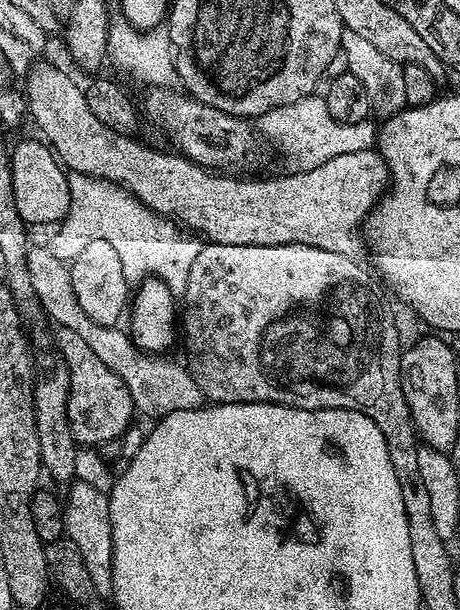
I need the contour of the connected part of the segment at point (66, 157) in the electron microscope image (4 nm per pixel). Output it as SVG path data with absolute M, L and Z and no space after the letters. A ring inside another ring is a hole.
M34 63L27 73L27 79L29 79L29 85L23 88L23 95L27 101L28 115L31 120L33 116L38 130L42 132L40 135L44 137L49 148L56 153L57 159L69 172L82 172L84 176L96 176L102 180L109 181L111 184L121 185L130 196L140 200L152 212L176 222L182 229L204 238L210 244L226 244L227 246L302 244L303 246L319 246L319 250L333 250L335 254L356 257L358 255L357 251L360 248L362 251L363 248L363 225L365 219L373 211L389 183L389 167L385 164L384 158L376 147L368 148L367 150L355 150L355 154L339 154L339 158L330 158L328 162L323 162L323 166L315 166L315 170L307 170L306 172L290 171L288 173L289 176L273 176L270 180L236 180L233 177L236 175L218 174L216 171L205 168L202 164L194 164L192 160L188 160L187 157L178 154L176 151L160 152L157 148L148 148L147 145L140 144L137 138L133 136L124 136L115 130L111 130L111 126L103 126L103 122L99 122L99 118L95 118L95 114L91 114L91 106L87 106L82 85L73 84L72 78L63 69L56 68L53 64Z

